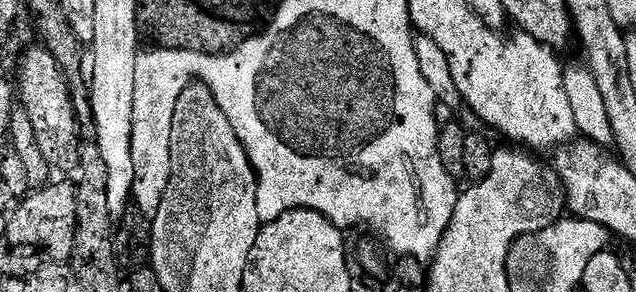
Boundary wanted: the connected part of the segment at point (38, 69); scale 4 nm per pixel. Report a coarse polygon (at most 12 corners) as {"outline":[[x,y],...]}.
{"outline":[[46,47],[28,48],[17,93],[52,166],[78,162],[72,89]]}

